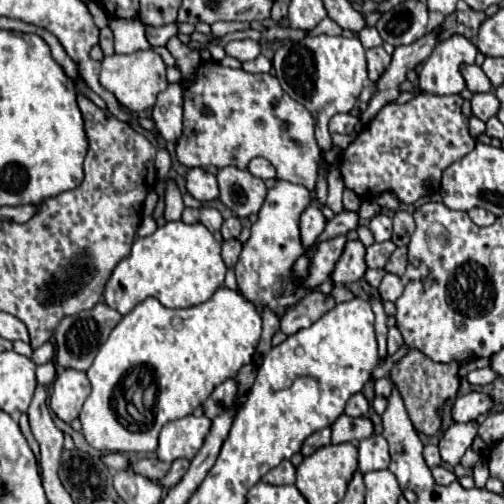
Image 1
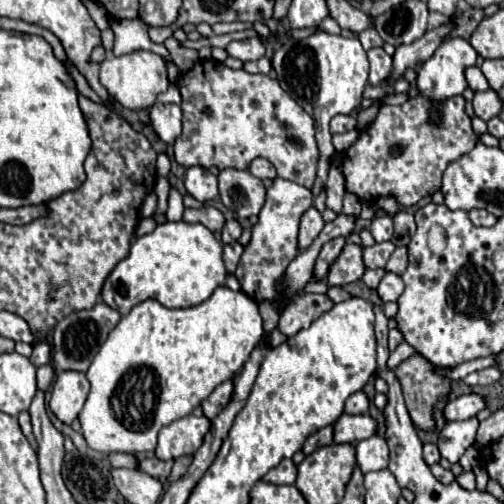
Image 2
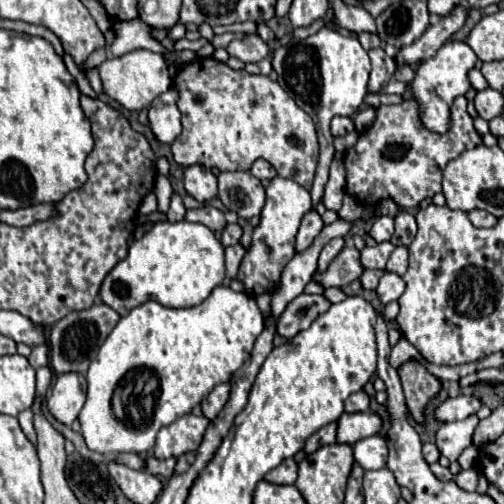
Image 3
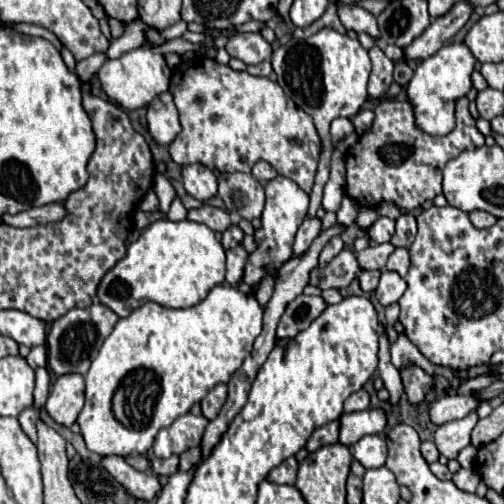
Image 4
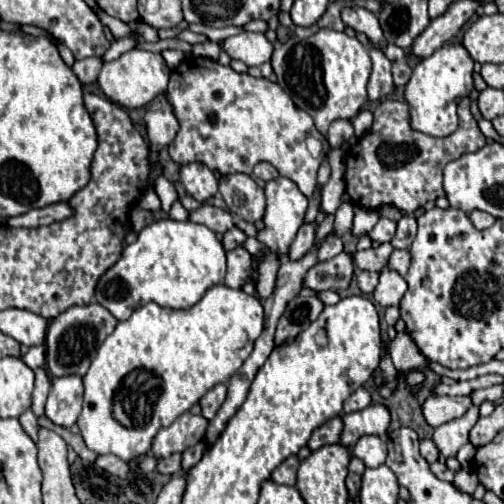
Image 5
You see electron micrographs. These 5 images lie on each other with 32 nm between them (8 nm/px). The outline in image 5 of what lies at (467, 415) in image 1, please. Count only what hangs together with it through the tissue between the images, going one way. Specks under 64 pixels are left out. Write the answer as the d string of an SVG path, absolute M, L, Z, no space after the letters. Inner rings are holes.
M432 396L424 402L424 416L428 424L436 428L464 416L470 406L474 406L470 396Z

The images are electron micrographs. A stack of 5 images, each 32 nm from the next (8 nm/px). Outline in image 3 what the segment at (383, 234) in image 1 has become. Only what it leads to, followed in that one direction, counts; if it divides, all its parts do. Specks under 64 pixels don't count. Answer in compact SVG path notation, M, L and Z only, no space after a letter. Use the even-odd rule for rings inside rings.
M376 216L372 220L372 228L370 228L370 236L376 242L386 242L392 238L394 232L394 220L390 216Z

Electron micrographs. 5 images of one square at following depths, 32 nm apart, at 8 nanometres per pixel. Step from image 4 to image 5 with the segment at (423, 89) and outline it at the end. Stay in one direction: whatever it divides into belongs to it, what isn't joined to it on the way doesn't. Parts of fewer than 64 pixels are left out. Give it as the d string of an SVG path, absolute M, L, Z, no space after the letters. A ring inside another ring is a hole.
M462 44L442 46L430 58L420 60L414 68L410 82L406 84L404 96L410 106L412 128L430 136L448 136L458 128L458 102L464 94L470 94L474 60L468 56L468 50Z

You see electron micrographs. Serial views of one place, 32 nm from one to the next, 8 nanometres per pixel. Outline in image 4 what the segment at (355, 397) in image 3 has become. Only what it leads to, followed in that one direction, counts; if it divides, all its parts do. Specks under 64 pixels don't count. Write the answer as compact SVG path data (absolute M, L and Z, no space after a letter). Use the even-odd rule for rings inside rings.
M362 388L362 390L354 392L354 394L344 402L344 412L368 410L368 406L370 406L370 396L368 396L368 392Z

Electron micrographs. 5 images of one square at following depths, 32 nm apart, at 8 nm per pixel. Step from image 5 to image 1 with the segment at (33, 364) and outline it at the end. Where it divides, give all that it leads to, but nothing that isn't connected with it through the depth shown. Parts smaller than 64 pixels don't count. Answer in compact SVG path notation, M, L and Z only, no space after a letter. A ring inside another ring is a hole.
M46 342L33 351L31 359L36 365L45 364L54 358L54 344Z

